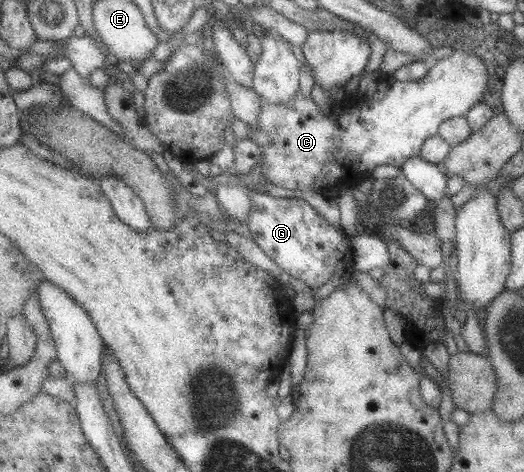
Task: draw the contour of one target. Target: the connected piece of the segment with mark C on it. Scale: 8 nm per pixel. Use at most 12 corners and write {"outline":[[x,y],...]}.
{"outline":[[464,48],[390,74],[343,117],[261,99],[260,172],[334,199],[482,102]]}

